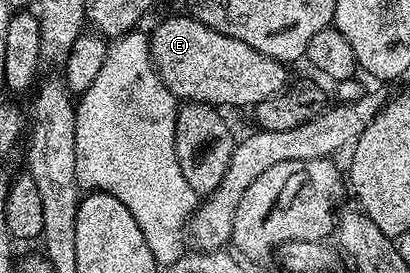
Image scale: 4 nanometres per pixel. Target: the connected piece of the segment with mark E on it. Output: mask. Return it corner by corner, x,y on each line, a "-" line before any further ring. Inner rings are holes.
191,16
185,18
162,17
149,35
149,51
159,80
178,100
205,102
209,106
258,106
263,100
286,89
289,74
286,63
276,62
263,52
255,52
251,44
223,36
215,28
207,28

